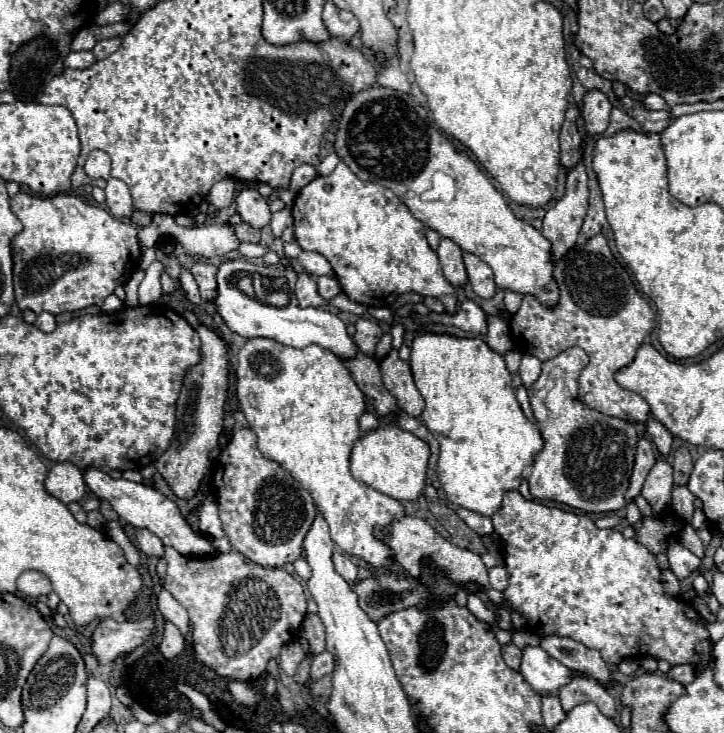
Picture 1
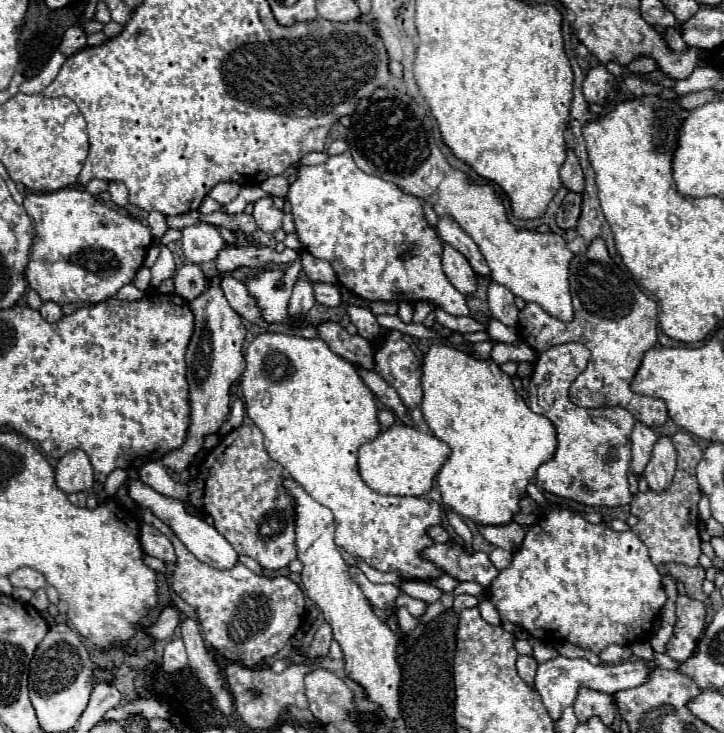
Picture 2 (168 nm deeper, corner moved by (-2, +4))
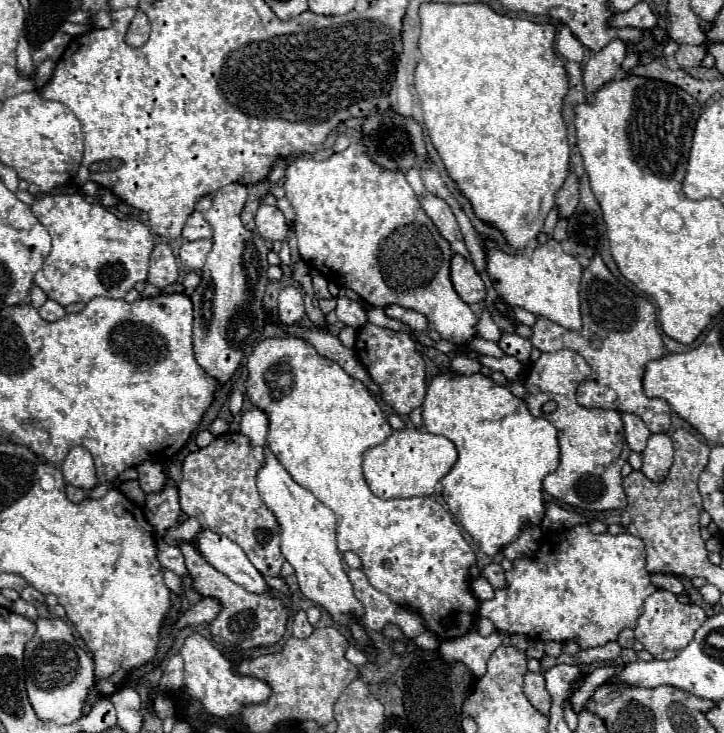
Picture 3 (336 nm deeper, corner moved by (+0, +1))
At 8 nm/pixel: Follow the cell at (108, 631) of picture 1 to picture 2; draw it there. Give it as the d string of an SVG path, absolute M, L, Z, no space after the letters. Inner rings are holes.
M164 608L156 620L156 624L152 628L148 628L148 632L156 638L156 640L164 640L164 638L172 638L174 630L178 628L182 616L176 608Z

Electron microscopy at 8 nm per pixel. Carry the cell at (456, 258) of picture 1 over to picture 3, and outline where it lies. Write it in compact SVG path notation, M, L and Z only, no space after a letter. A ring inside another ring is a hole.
M462 255L452 257L450 279L452 279L452 285L454 285L456 293L460 295L460 299L468 305L478 303L486 297L486 289L484 289L480 275L476 273L474 265L470 261L466 261Z

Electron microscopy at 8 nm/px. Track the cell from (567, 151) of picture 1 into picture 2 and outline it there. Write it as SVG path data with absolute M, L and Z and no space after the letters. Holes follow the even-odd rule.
M568 150L566 162L564 162L562 170L560 170L560 178L562 178L562 184L564 184L566 190L578 192L578 194L584 192L584 174L582 174L580 162L578 162L578 158L576 158L576 154L572 150Z

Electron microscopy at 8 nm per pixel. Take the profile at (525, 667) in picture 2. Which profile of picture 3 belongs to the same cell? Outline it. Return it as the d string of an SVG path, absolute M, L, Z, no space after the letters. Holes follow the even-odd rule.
M526 673L524 675L524 695L528 701L544 715L548 715L548 691L544 687L544 675L542 673Z

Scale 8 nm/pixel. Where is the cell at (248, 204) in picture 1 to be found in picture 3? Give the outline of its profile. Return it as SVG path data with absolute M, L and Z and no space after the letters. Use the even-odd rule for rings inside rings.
M264 203L256 211L256 229L268 241L282 241L288 235L288 225L282 211Z

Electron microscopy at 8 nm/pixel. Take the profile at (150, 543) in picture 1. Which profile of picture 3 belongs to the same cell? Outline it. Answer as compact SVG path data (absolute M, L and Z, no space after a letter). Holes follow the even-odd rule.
M156 539L156 551L158 551L158 561L162 567L174 571L178 577L184 577L186 565L184 565L184 557L180 553L180 549L176 545L168 545L164 539Z

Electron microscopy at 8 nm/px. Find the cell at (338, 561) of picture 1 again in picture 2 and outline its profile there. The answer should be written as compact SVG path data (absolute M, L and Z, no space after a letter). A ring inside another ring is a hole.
M350 566L350 576L352 580L362 588L364 596L376 610L390 610L396 612L396 598L400 594L400 588L394 584L372 584L364 572L358 566Z

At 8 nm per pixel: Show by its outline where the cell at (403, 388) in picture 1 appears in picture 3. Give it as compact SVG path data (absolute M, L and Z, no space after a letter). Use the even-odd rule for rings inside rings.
M372 323L364 325L358 331L358 339L354 345L358 359L368 369L370 377L380 385L382 399L400 415L408 415L412 409L420 407L426 391L426 369L416 345L408 333L396 333L384 327L376 327Z

